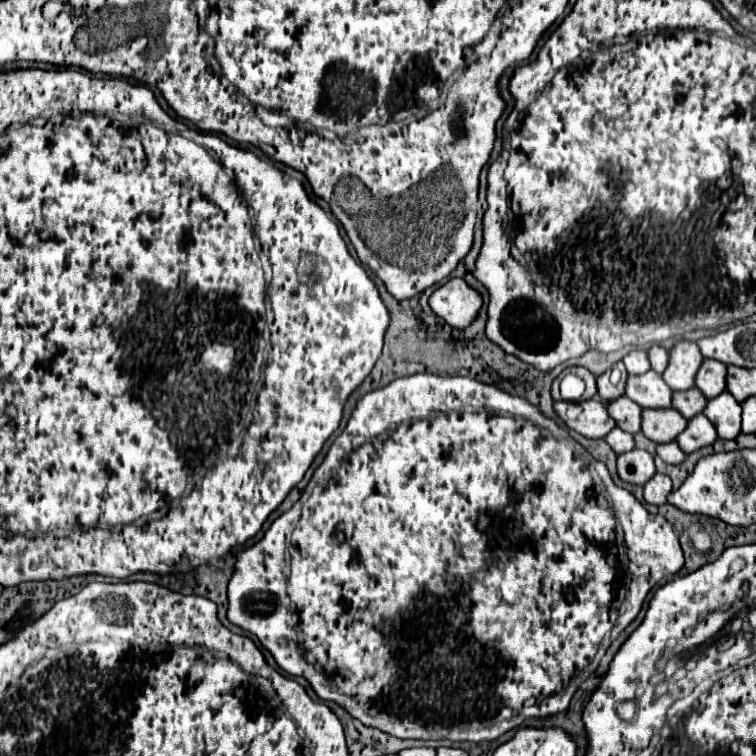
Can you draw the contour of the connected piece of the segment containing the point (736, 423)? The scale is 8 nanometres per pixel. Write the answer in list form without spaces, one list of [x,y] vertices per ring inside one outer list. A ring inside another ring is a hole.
[[[727,391],[709,399],[703,413],[715,425],[721,439],[737,439],[741,433],[741,405]]]

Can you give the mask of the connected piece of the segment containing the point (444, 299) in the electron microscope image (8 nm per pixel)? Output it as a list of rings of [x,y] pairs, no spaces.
[[[449,279],[429,297],[431,309],[457,329],[465,329],[473,323],[481,303],[481,295],[463,279]]]

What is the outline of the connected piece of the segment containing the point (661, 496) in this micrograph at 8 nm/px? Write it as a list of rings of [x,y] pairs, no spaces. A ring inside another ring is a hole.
[[[655,475],[649,483],[645,483],[645,501],[651,505],[667,503],[667,495],[671,493],[673,485],[667,475]]]

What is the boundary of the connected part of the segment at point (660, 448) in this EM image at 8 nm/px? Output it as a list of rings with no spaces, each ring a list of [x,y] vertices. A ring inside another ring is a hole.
[[[673,441],[673,443],[665,443],[665,445],[657,445],[657,455],[669,463],[669,465],[681,465],[685,461],[685,453],[679,449],[679,445]]]

